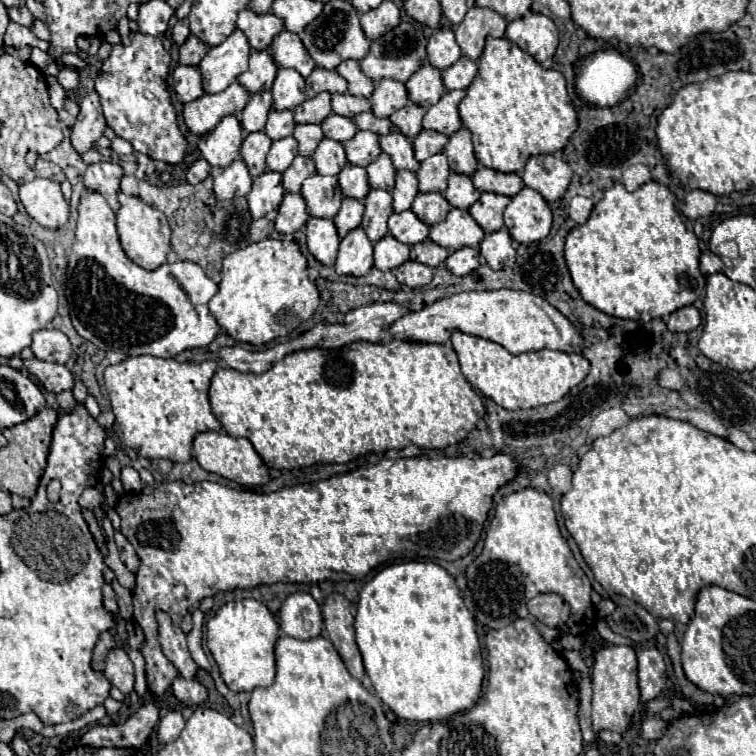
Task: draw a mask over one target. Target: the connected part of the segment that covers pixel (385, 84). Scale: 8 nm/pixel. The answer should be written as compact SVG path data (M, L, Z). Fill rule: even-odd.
M384 78L378 82L378 86L372 92L372 112L380 118L392 116L396 110L404 108L408 104L408 90L402 82Z

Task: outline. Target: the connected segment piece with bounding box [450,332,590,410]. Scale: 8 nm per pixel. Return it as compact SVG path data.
M452 332L450 342L454 352L458 354L462 374L472 384L472 388L482 392L486 398L494 400L504 410L536 408L558 402L570 388L578 386L590 372L590 362L582 354L540 350L514 356L496 342L470 336L464 332Z

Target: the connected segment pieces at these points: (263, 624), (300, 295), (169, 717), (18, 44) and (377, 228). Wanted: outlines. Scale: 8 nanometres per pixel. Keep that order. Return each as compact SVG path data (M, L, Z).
M246 598L240 602L226 602L206 622L206 644L220 668L220 676L234 692L252 692L258 686L274 682L274 644L280 628L272 612L258 600Z
M264 238L224 258L220 290L210 300L210 312L234 340L260 346L298 330L318 304L320 292L308 278L308 262L298 242Z
M176 710L168 712L168 714L160 720L158 740L160 740L160 742L172 742L172 740L176 740L176 736L182 732L184 724L186 724L186 722L184 722L184 718L182 718L180 712L176 712Z
M10 22L8 24L8 30L6 30L6 36L4 36L4 44L12 46L12 48L24 48L24 46L38 47L44 52L47 52L50 47L48 41L36 38L28 28L20 26L20 24L14 24Z
M372 188L364 200L366 212L362 218L362 228L366 230L368 238L372 242L378 242L380 238L386 236L388 232L388 216L394 212L392 210L392 194L386 190L376 190Z

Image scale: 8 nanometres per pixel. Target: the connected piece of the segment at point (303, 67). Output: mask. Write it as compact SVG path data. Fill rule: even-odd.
M282 30L274 38L270 50L272 50L272 56L280 68L294 68L304 78L316 68L316 62L308 56L308 50L304 48L300 36L294 32Z

